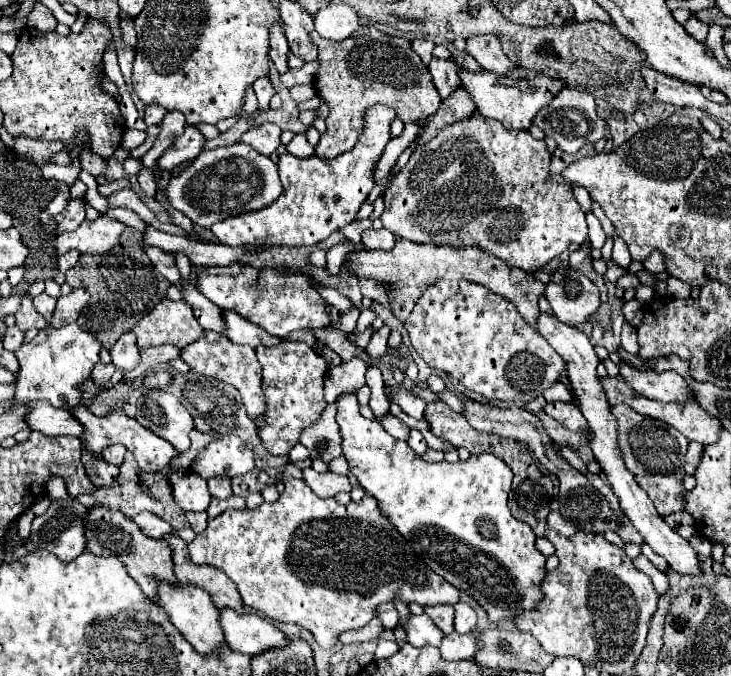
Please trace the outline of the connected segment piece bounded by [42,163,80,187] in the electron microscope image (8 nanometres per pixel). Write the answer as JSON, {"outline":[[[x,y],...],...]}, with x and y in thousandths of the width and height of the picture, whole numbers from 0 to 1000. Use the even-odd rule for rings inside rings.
{"outline":[[[101,241],[98,247],[79,247],[79,244],[68,244],[60,247],[60,262],[63,265],[77,265],[82,271],[90,271],[93,277],[107,265],[107,253],[109,253],[109,241]]]}

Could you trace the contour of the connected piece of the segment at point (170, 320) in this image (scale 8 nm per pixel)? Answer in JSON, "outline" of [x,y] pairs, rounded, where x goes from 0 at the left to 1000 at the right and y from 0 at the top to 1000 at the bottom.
{"outline":[[[224,442],[216,448],[192,478],[181,484],[189,501],[189,513],[216,513],[216,510],[244,510],[254,513],[268,501],[279,499],[279,487],[268,478],[263,451],[257,445]]]}

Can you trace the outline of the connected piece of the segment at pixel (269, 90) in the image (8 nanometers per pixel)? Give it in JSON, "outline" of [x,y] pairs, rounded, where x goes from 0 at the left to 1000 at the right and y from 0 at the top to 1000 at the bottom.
{"outline":[[[356,114],[356,117],[350,117],[350,123],[345,129],[347,129],[347,138],[353,143],[353,161],[367,161],[369,146],[378,141],[372,120],[367,114]]]}

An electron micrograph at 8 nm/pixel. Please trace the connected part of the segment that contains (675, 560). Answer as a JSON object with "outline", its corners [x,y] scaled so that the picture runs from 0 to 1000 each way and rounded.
{"outline":[[[736,463],[736,469],[733,469],[733,487],[761,516],[761,522],[777,537],[780,570],[782,570],[785,584],[791,590],[793,608],[796,608],[796,614],[802,617],[802,623],[807,629],[807,643],[810,643],[807,661],[810,661],[810,670],[813,670],[815,682],[821,685],[821,691],[824,691],[824,697],[826,697],[826,703],[829,703],[837,726],[843,729],[851,756],[856,759],[856,765],[862,768],[862,774],[870,780],[870,786],[881,794],[881,800],[900,821],[906,821],[922,845],[927,845],[933,851],[955,851],[958,848],[958,833],[955,833],[952,815],[944,809],[944,803],[938,797],[933,797],[930,791],[925,791],[925,786],[919,786],[914,780],[914,774],[895,756],[892,741],[886,738],[886,732],[876,723],[876,717],[870,714],[870,709],[854,691],[851,667],[848,667],[845,649],[843,649],[845,646],[845,641],[843,641],[845,638],[845,623],[834,611],[834,596],[832,596],[832,590],[826,584],[826,575],[821,570],[821,561],[818,561],[818,552],[815,552],[815,543],[818,543],[821,531],[815,528],[807,501],[793,487],[777,484],[777,481],[766,478],[758,463]]]}

